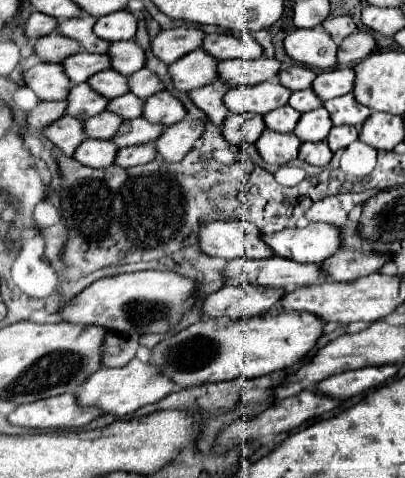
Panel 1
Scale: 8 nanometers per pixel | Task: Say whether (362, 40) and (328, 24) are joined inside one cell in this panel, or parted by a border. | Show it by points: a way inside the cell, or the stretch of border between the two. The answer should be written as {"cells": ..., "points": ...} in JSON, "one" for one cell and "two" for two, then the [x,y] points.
{"cells":"two","points":[[338,44],[341,43],[341,41],[344,41],[349,35],[352,35],[353,33],[356,33],[358,31]]}

